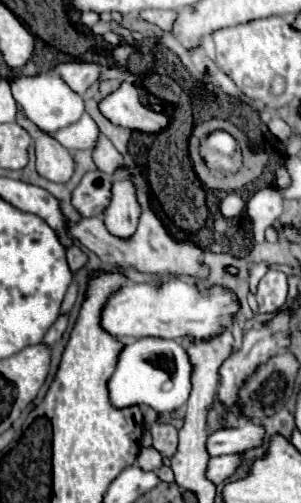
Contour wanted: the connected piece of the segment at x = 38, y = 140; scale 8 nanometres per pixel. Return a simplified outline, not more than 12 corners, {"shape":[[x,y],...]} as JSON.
{"shape":[[22,111],[16,123],[36,145],[38,173],[66,183],[74,173],[70,151],[40,131]]}

